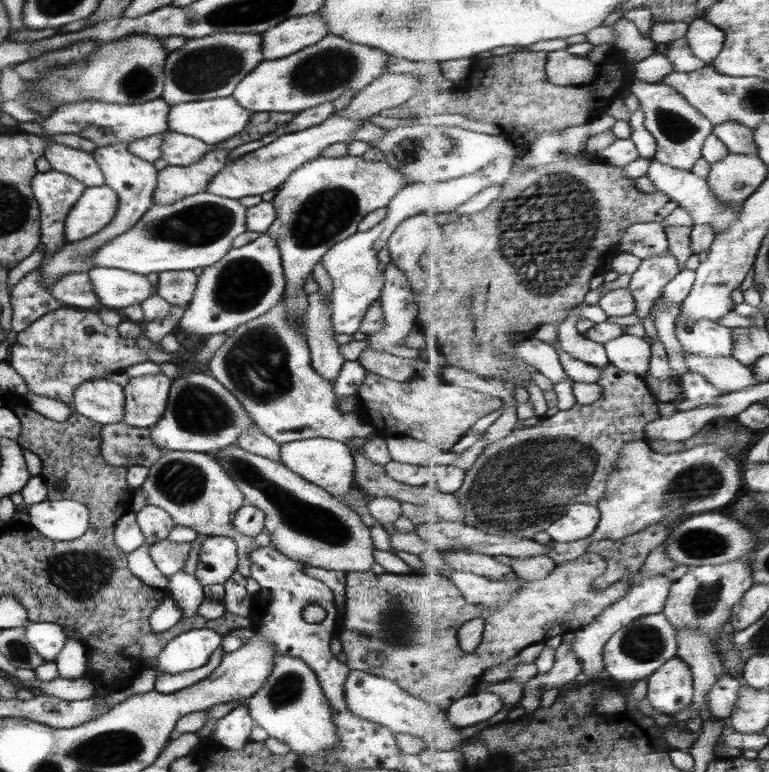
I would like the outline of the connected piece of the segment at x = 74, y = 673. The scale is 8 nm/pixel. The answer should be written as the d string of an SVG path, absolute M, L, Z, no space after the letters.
M64 630L66 640L63 648L54 659L58 676L65 679L78 679L86 675L87 649L77 638Z

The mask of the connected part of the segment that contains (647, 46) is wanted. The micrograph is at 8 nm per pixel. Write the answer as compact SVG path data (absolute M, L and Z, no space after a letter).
M622 18L614 24L618 32L615 48L622 51L625 59L641 62L656 53L656 42L651 37L643 37L637 26L627 18Z

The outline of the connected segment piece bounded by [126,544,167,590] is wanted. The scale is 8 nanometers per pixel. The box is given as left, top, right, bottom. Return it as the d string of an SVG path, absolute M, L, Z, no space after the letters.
M143 544L133 550L133 552L126 553L126 565L129 572L141 580L143 584L146 584L151 588L158 588L165 590L166 588L166 576L163 576L151 560L148 555L148 547Z

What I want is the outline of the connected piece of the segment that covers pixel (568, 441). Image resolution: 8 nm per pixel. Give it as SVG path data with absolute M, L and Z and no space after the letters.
M609 364L602 370L598 383L604 391L593 404L578 402L573 410L561 410L544 417L537 426L514 428L506 437L487 445L467 471L463 486L454 493L462 504L465 523L489 534L505 536L512 532L533 539L538 532L545 532L559 517L565 516L572 504L600 503L607 494L608 482L624 446L638 440L649 442L648 426L660 419L662 413L657 406L658 399L641 375Z

